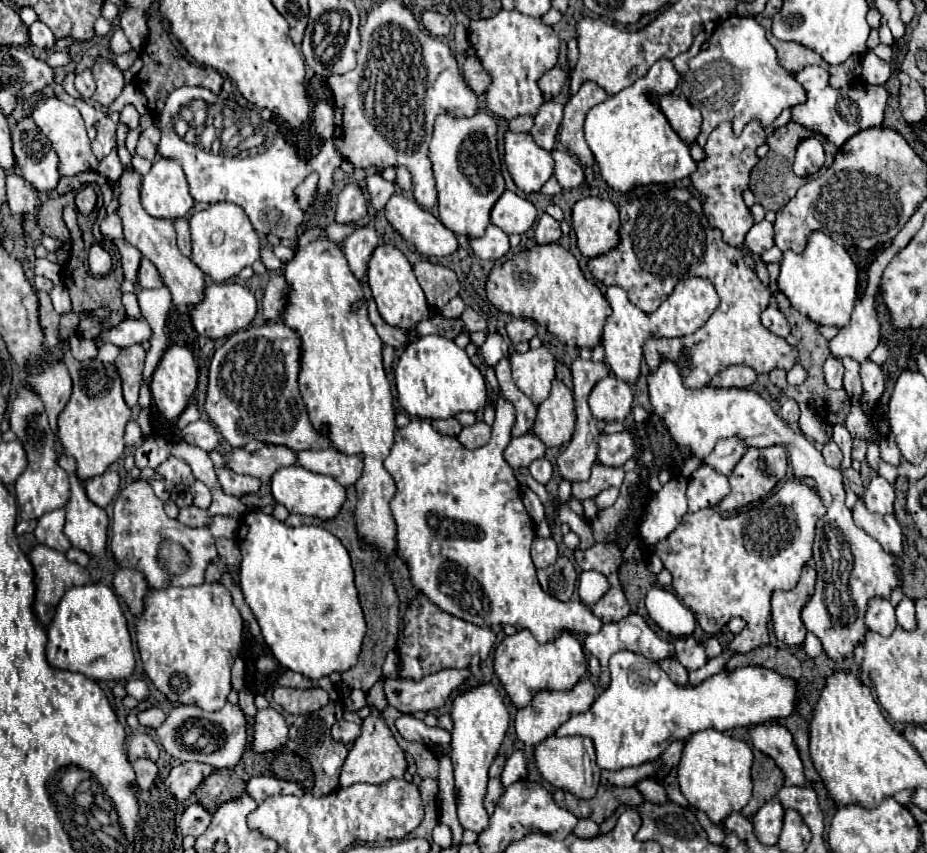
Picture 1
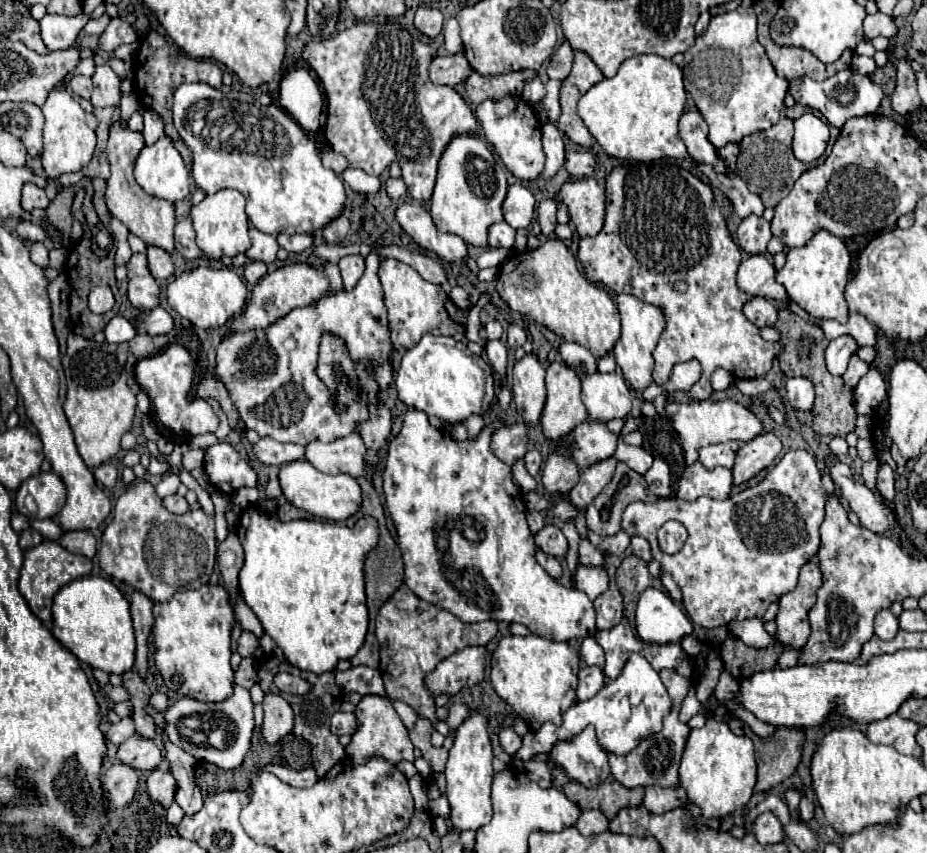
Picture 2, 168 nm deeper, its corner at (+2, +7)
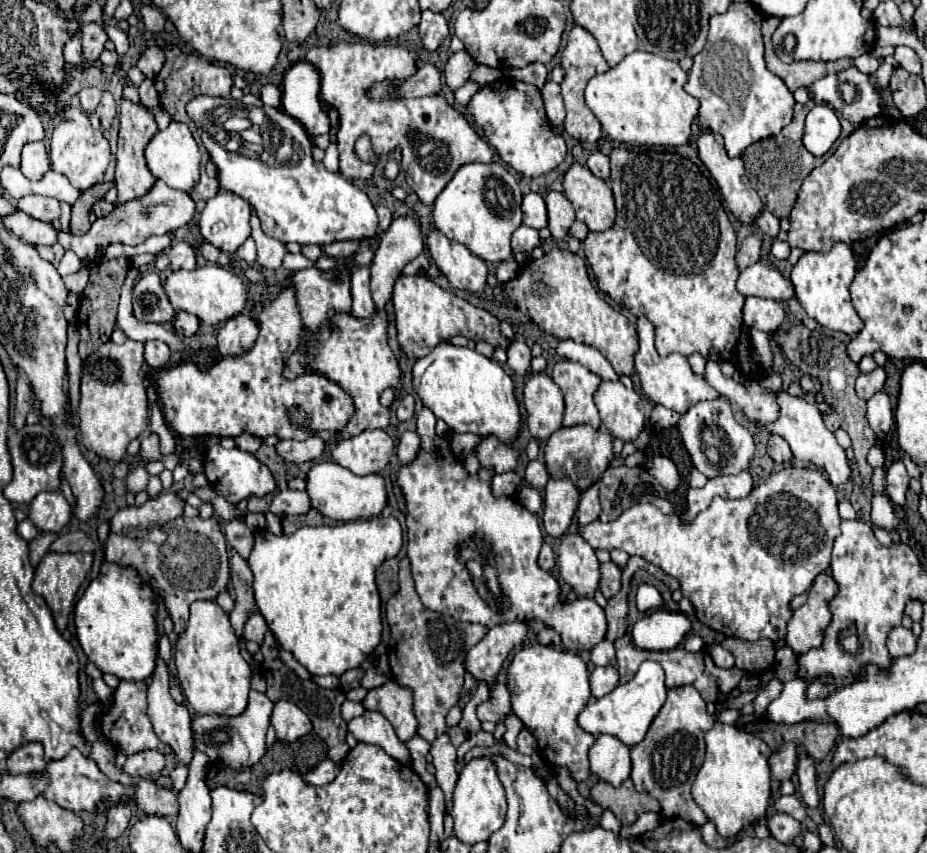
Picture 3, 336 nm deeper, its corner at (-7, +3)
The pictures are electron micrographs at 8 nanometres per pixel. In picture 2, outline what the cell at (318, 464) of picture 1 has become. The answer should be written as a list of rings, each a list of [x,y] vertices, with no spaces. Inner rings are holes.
[[[357,432],[333,440],[333,442],[311,442],[307,444],[305,458],[321,472],[327,474],[349,474],[353,478],[363,476],[365,444]]]

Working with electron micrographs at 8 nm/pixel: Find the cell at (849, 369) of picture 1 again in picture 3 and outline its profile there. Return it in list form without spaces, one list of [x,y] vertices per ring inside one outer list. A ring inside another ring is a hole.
[[[876,368],[874,372],[870,374],[860,374],[858,380],[856,380],[856,392],[862,400],[870,400],[878,390],[884,388],[884,380],[886,380],[886,374],[882,368]]]

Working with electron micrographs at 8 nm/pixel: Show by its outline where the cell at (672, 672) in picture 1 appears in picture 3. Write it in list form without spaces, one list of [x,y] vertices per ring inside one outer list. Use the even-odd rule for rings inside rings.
[[[680,686],[668,690],[662,710],[648,728],[646,738],[630,748],[632,782],[638,792],[648,792],[662,806],[662,816],[682,818],[694,826],[702,826],[708,818],[690,796],[690,786],[704,762],[704,734],[716,724],[714,716],[706,712],[706,704],[694,686]]]

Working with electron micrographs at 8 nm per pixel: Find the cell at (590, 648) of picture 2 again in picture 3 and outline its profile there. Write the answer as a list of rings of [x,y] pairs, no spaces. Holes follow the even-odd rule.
[[[602,640],[600,644],[596,644],[590,652],[590,662],[594,666],[608,666],[608,664],[616,664],[616,654],[614,654],[614,646],[608,640]]]

